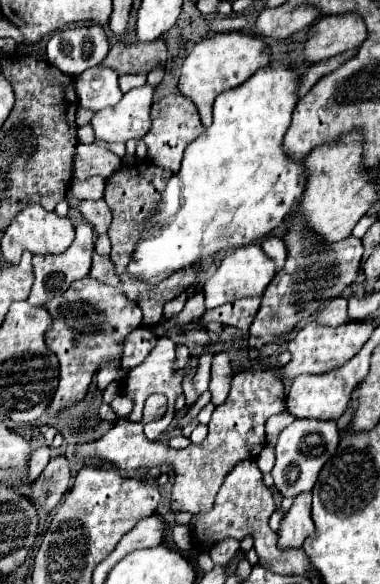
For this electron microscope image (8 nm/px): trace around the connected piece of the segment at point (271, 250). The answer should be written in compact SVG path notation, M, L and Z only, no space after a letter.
M276 237L266 239L264 245L262 245L262 249L264 249L264 253L274 261L276 271L284 267L284 261L286 261L286 247L284 247L284 243L282 243L280 239L276 239Z

